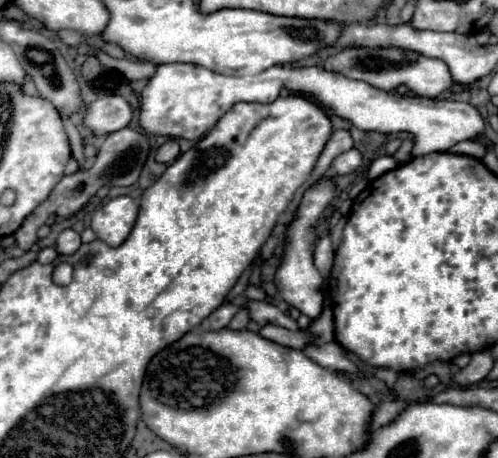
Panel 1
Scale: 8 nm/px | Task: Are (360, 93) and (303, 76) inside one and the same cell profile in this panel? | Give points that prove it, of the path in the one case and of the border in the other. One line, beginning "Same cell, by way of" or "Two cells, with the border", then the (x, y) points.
Same cell, by way of (332, 87)

